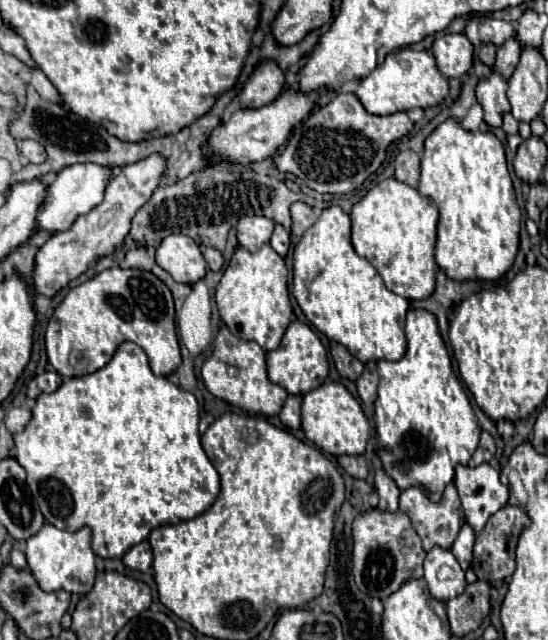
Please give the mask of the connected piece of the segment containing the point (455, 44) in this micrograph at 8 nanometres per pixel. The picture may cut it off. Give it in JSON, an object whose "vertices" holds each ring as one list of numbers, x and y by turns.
{"vertices":[[443,34,437,36,431,52,435,56,437,68,447,78,461,78,473,66,473,44,465,34]]}

